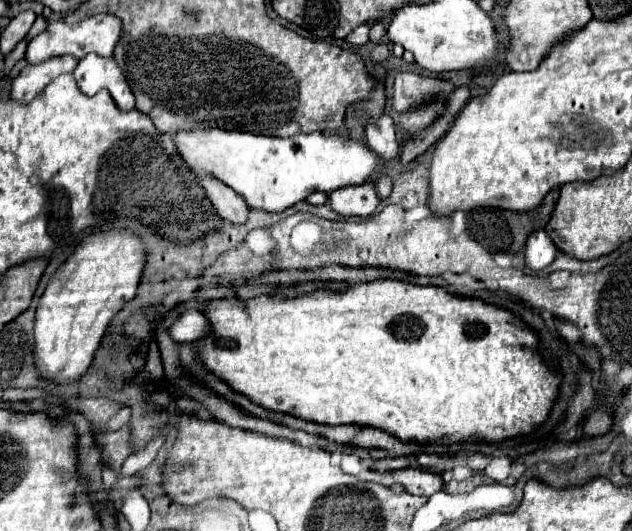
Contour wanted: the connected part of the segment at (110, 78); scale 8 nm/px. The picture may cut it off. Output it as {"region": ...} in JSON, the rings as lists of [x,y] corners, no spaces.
{"region":[[[90,53],[76,65],[72,75],[84,95],[96,95],[100,89],[108,89],[122,111],[134,109],[134,95],[112,57]]]}

